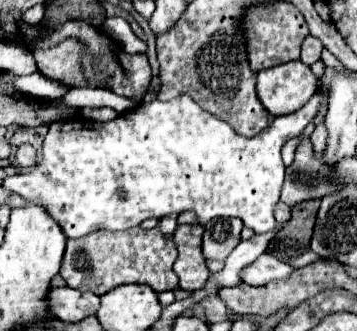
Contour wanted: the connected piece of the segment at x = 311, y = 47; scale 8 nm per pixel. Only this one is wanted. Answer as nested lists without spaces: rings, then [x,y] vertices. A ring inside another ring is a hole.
[[[307,36],[301,50],[301,62],[311,66],[321,58],[321,52],[323,52],[323,44],[315,36]]]

